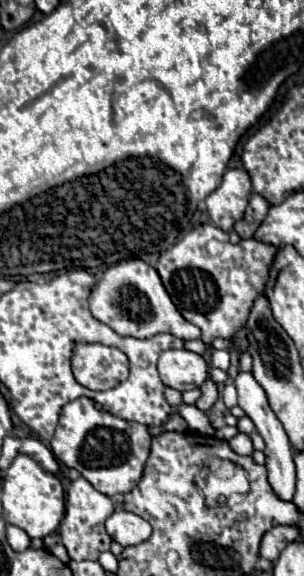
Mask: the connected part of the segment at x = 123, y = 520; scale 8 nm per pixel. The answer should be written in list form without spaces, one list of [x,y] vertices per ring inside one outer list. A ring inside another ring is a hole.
[[[124,509],[114,511],[106,519],[106,531],[122,547],[138,545],[138,543],[146,541],[152,535],[152,527],[150,527],[148,521],[144,521],[142,517],[130,513],[130,511],[124,511]]]

